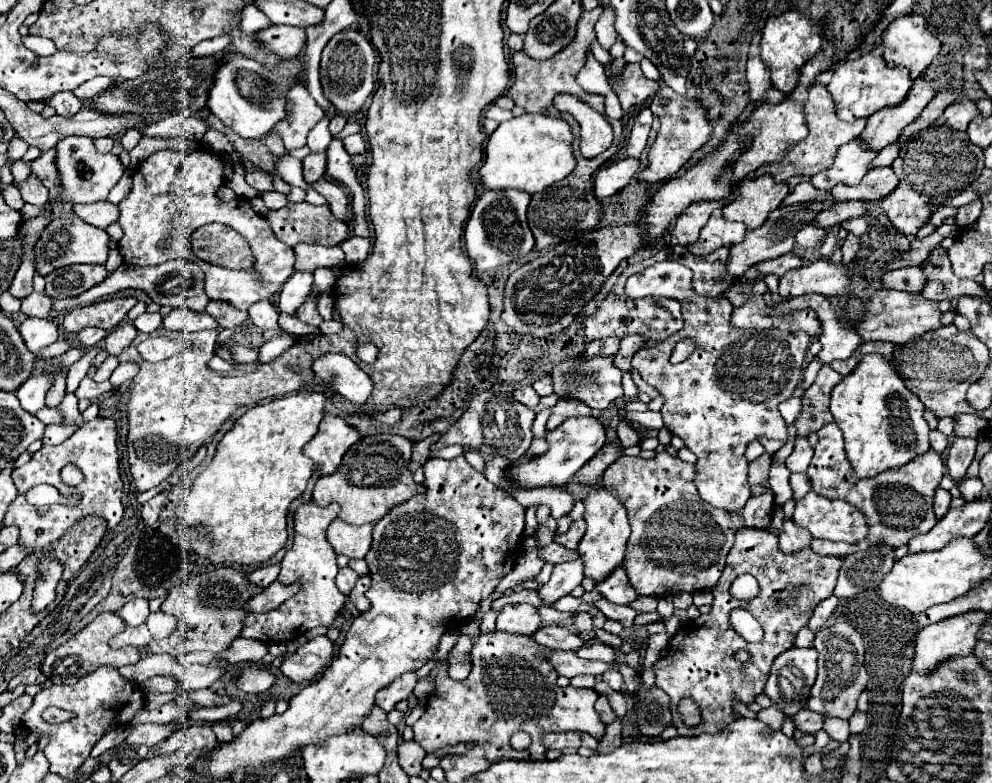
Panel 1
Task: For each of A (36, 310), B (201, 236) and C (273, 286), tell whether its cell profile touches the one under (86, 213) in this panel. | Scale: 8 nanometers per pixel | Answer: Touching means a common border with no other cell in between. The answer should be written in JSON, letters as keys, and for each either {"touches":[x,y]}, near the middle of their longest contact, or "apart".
{"A":"apart","B":"apart","C":{"touches":[119,213]}}

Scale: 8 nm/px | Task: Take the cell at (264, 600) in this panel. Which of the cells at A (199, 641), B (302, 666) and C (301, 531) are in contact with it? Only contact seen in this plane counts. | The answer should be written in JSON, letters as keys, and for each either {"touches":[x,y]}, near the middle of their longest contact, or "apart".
{"A":{"touches":[249,599]},"B":"apart","C":{"touches":[283,601]}}

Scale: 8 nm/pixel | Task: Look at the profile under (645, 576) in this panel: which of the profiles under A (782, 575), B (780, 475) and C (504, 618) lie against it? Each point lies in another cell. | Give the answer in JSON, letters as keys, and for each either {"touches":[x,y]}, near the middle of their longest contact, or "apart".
{"A":{"touches":[731,547]},"B":{"touches":[769,483]},"C":"apart"}

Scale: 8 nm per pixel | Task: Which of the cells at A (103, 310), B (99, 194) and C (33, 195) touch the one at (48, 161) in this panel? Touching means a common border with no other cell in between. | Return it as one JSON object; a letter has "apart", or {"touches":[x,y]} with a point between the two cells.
{"A":"apart","B":{"touches":[57,175]},"C":{"touches":[43,184]}}

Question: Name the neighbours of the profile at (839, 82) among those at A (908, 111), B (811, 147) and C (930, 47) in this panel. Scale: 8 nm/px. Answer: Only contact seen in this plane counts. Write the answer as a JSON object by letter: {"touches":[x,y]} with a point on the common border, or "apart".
{"A":{"touches":[895,105]},"B":{"touches":[836,112]},"C":{"touches":[896,65]}}

